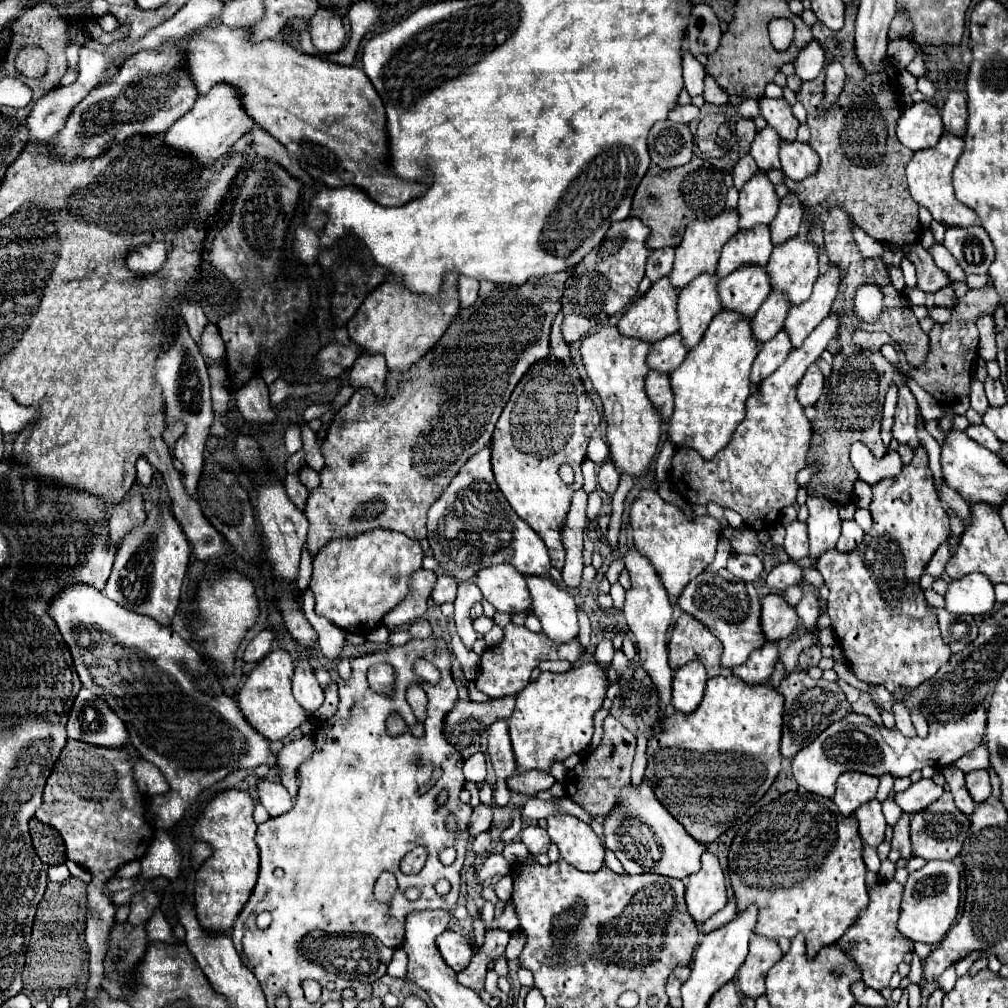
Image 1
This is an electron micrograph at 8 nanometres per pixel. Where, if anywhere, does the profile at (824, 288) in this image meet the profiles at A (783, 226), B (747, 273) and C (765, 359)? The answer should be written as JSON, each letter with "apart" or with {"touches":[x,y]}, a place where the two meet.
{"A":"apart","B":"apart","C":{"touches":[788,337]}}

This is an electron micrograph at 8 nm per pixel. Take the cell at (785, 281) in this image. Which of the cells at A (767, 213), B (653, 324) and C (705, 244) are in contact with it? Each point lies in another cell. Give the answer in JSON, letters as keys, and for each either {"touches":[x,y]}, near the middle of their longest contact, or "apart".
{"A":"apart","B":"apart","C":"apart"}

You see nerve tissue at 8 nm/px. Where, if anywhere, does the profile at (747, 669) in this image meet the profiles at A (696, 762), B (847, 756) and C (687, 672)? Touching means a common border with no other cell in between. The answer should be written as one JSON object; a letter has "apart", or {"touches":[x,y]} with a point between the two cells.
{"A":{"touches":[746,682]},"B":"apart","C":"apart"}

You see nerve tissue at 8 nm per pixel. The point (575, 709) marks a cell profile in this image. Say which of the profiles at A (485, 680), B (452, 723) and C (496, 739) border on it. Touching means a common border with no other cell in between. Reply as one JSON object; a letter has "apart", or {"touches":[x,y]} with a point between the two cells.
{"A":{"touches":[523,688]},"B":{"touches":[514,707]},"C":{"touches":[512,747]}}

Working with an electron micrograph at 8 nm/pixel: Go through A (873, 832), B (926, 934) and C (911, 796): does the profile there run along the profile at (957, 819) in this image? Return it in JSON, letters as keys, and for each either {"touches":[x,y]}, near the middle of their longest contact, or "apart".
{"A":"apart","B":{"touches":[940,859]},"C":{"touches":[928,805]}}

